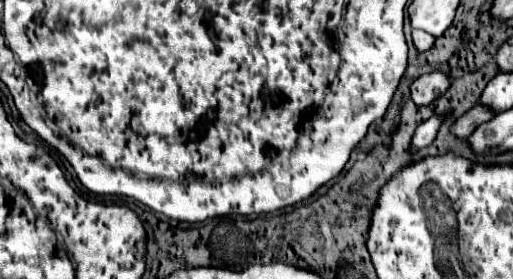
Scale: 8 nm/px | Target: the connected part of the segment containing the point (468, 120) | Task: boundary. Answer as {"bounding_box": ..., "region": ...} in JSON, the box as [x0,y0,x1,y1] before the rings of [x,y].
{"bounding_box":[451,105,495,137],"region":[[[475,105],[473,109],[469,109],[461,119],[457,119],[457,123],[451,127],[455,131],[457,137],[469,137],[481,123],[487,123],[489,119],[493,119],[495,113],[489,113],[487,107],[483,105]]]}

